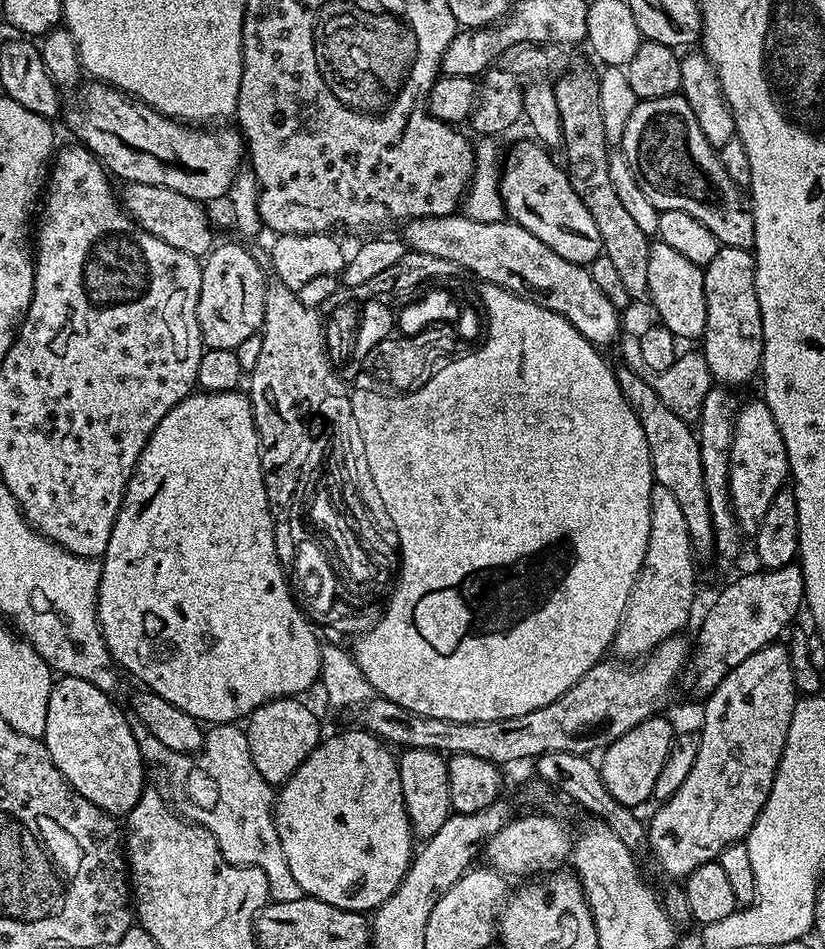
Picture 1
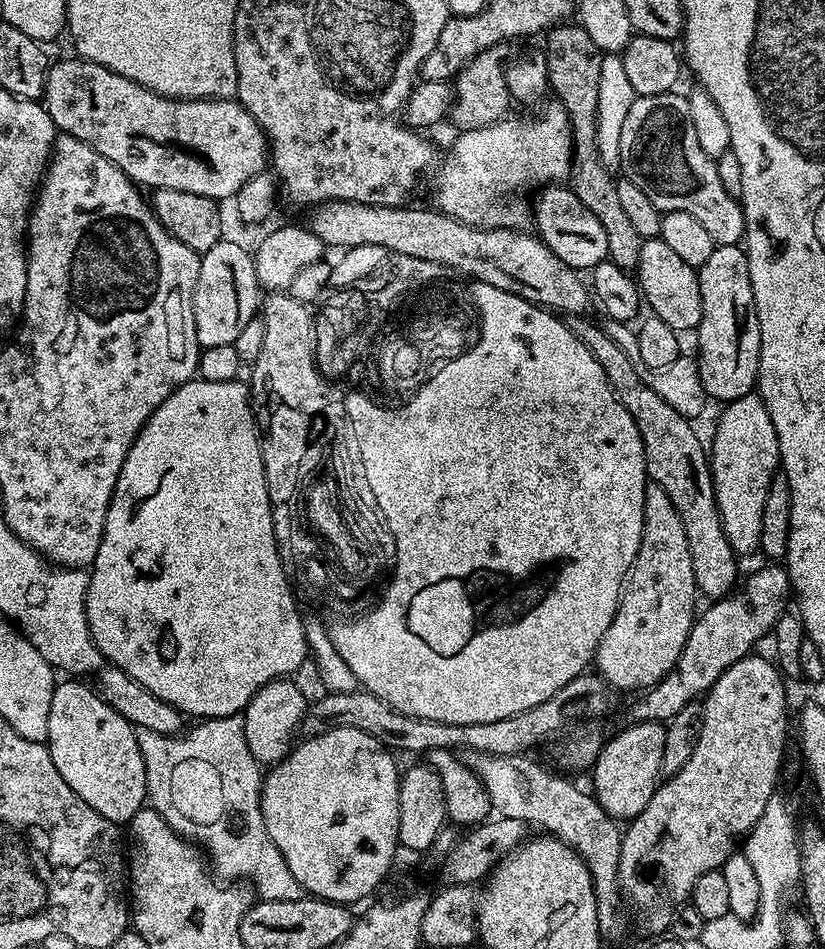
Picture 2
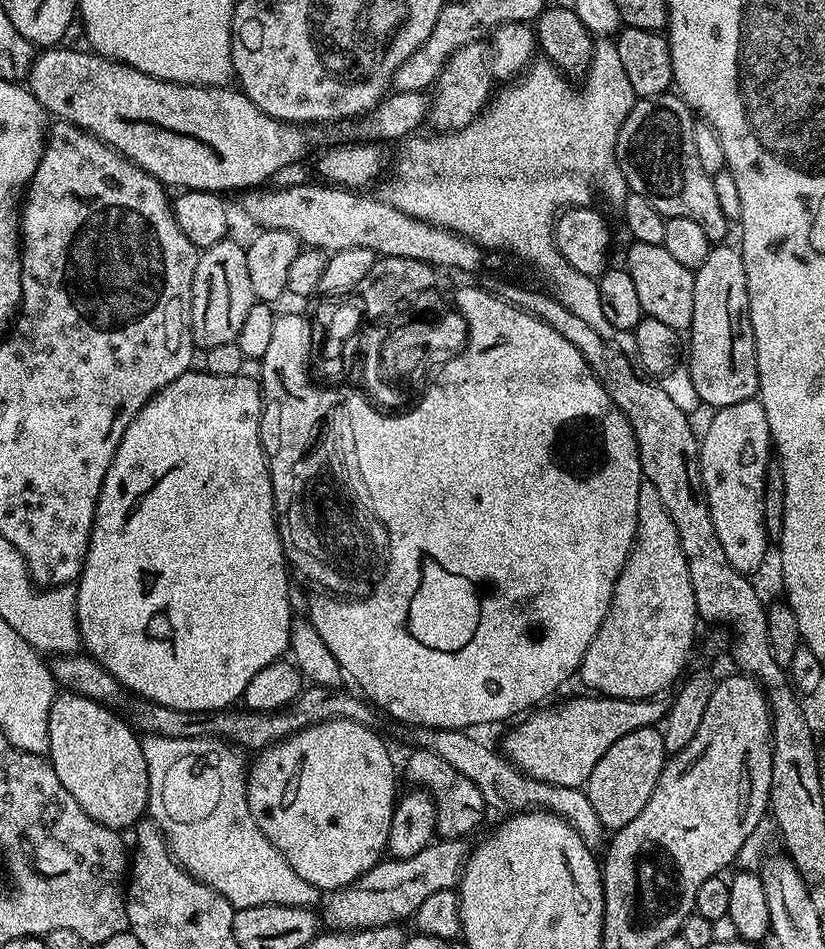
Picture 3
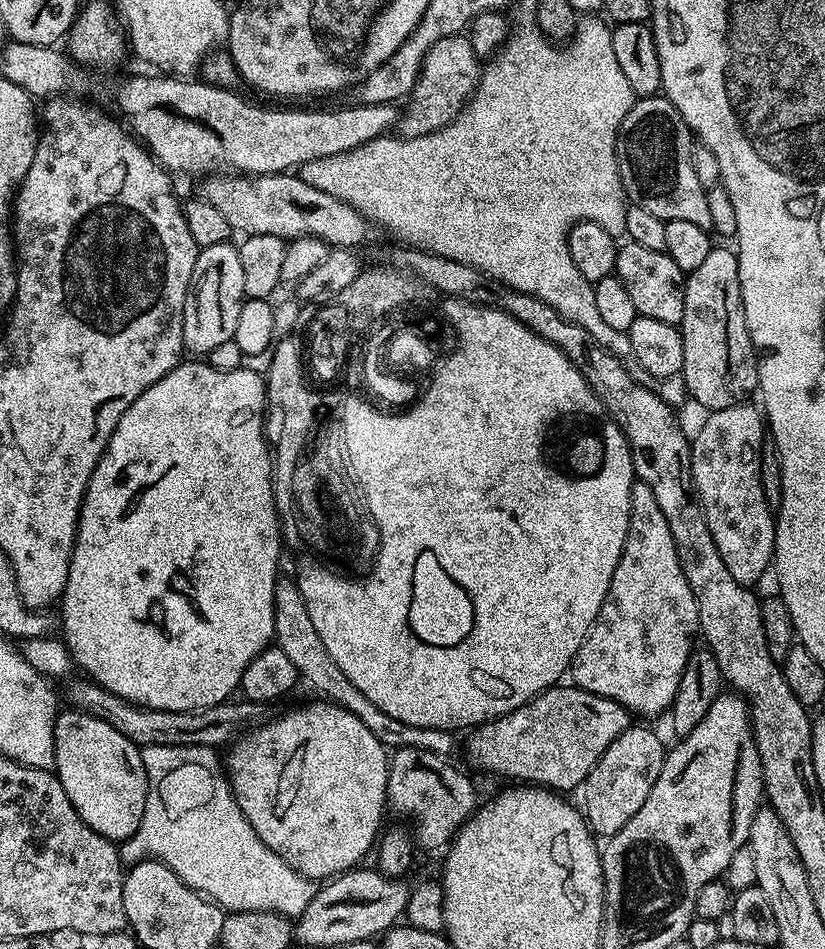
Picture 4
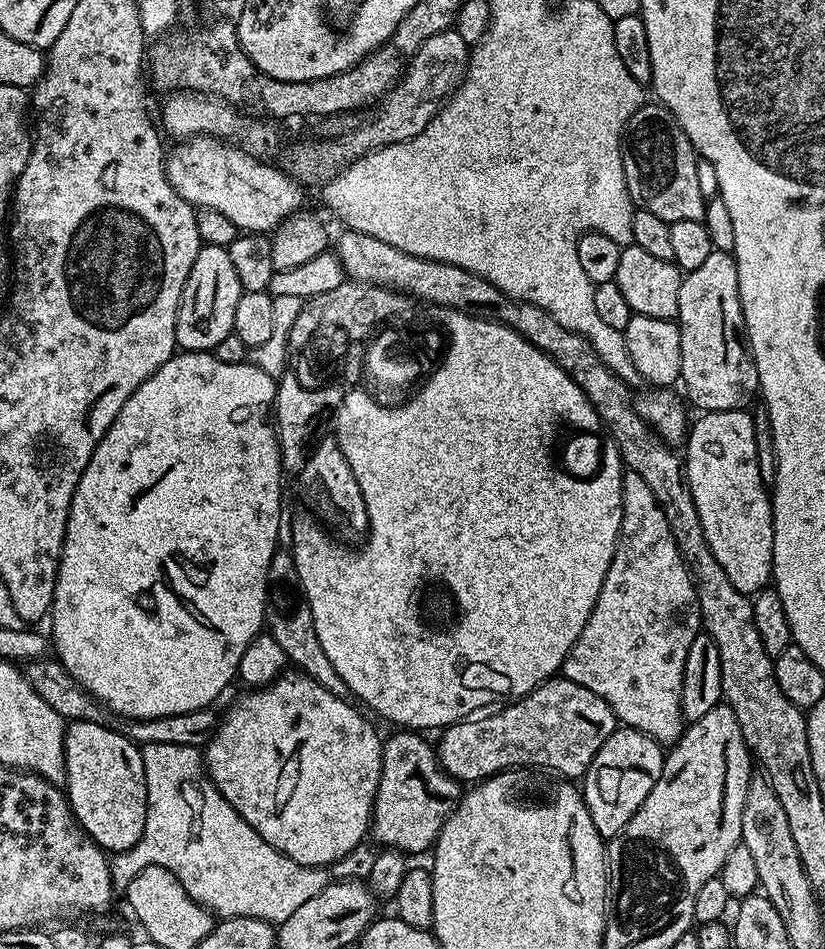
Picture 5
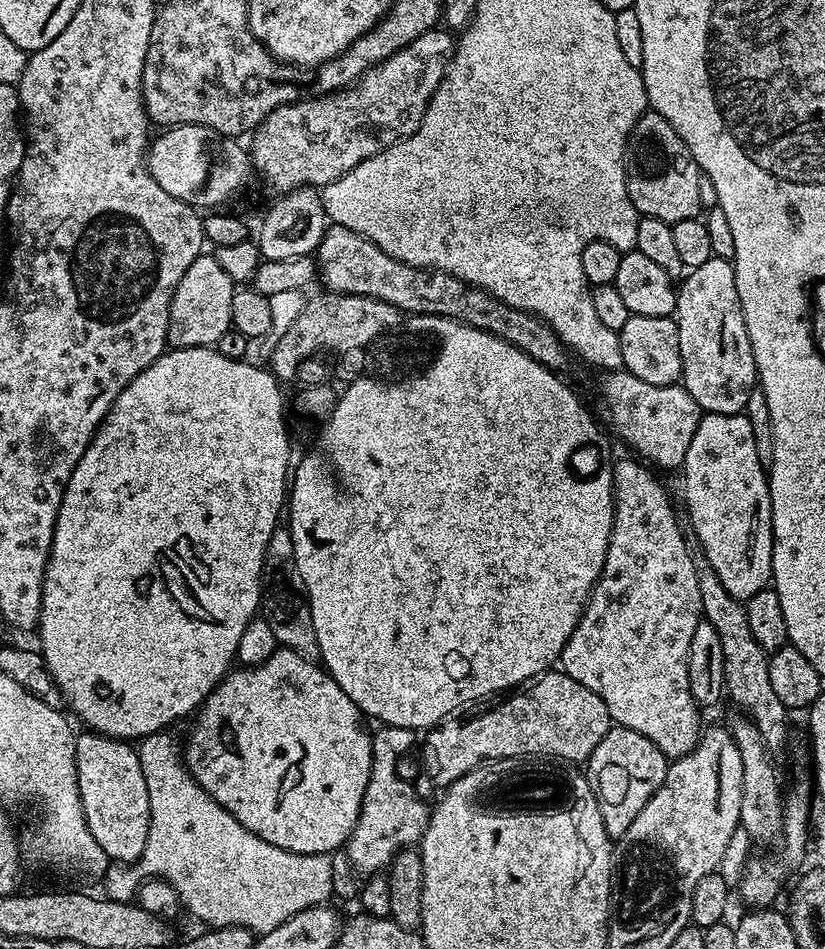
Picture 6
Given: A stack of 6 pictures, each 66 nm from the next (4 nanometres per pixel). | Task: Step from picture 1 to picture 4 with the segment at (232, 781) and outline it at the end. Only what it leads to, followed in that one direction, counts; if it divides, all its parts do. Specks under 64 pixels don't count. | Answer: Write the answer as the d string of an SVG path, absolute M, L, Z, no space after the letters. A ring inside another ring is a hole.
M145 744L140 748L140 757L146 766L146 774L148 775L146 806L139 830L132 835L130 840L125 840L119 845L121 864L131 866L138 863L139 860L149 858L160 860L167 868L174 870L174 874L178 874L178 878L182 878L182 882L186 882L186 886L190 886L201 896L207 896L209 900L219 904L225 913L254 910L255 912L277 912L289 918L299 918L306 910L306 906L310 906L310 898L314 898L318 887L317 881L309 880L308 877L295 872L285 860L278 854L274 854L274 850L270 850L270 846L266 846L266 842L262 842L262 838L258 838L258 834L254 834L254 826L250 826L246 814L242 814L242 810L232 793L232 788L228 785L225 765L222 763L221 757L219 760L216 755L218 755L217 749L206 746L150 746Z

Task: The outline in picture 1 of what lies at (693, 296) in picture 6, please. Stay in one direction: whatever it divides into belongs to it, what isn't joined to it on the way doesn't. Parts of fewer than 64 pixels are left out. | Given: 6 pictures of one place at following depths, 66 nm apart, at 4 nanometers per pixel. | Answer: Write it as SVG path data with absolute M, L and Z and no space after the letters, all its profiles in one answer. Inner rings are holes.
M722 246L714 262L704 268L706 282L706 330L702 353L712 375L720 386L744 384L759 373L764 359L762 314L756 293L756 258L747 248Z

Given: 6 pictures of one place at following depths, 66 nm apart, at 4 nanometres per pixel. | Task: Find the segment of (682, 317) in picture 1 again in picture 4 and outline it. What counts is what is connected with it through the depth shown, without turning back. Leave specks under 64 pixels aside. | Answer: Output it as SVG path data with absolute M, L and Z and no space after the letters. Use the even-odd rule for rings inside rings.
M628 240L616 249L615 276L626 286L626 291L634 301L636 315L646 318L658 318L658 322L670 322L679 326L682 322L682 310L686 310L684 297L685 272L674 263L667 252L650 250L638 246L638 242Z

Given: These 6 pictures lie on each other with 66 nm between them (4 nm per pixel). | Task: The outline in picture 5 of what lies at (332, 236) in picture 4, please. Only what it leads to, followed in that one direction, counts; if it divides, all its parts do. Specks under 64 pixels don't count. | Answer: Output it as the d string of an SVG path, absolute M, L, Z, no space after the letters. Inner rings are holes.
M189 136L167 153L164 173L172 189L185 202L199 210L213 208L234 222L241 233L271 234L288 216L305 207L305 185L259 156L250 156L243 148L217 136Z

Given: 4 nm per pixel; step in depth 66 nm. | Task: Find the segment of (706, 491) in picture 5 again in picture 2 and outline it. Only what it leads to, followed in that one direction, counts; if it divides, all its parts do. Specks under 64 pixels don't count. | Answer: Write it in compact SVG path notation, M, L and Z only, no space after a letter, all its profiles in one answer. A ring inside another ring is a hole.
M749 394L729 400L723 405L724 413L716 424L716 433L710 440L710 467L712 485L716 495L716 509L720 512L722 530L737 554L756 552L760 547L762 534L762 506L766 506L766 494L770 490L770 482L778 474L780 468L780 447L778 434L774 430L774 422L770 422L770 414L764 405L764 399L758 394Z

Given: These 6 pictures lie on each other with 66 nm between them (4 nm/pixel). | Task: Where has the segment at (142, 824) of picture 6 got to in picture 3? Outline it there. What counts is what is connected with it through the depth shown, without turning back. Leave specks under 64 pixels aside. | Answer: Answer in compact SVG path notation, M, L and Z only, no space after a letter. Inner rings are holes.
M71 690L61 691L52 699L50 706L50 742L46 756L62 786L74 794L74 802L78 802L78 806L86 810L94 822L107 828L125 830L139 824L148 811L148 771L140 745L141 737L127 719L119 720L112 712L115 711L109 705L99 704L89 696L80 696Z

